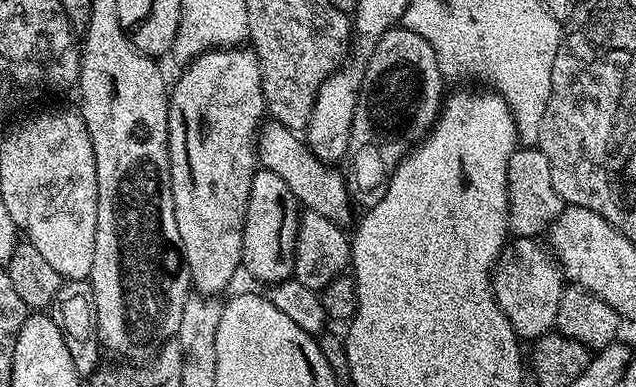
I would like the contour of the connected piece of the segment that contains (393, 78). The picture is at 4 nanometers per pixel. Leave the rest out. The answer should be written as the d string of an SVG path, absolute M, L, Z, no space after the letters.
M396 27L381 35L381 43L377 43L377 51L369 59L359 88L347 148L351 161L349 190L356 202L370 202L371 188L386 186L404 157L430 133L443 108L443 84L445 78L439 70L437 55L417 31Z

